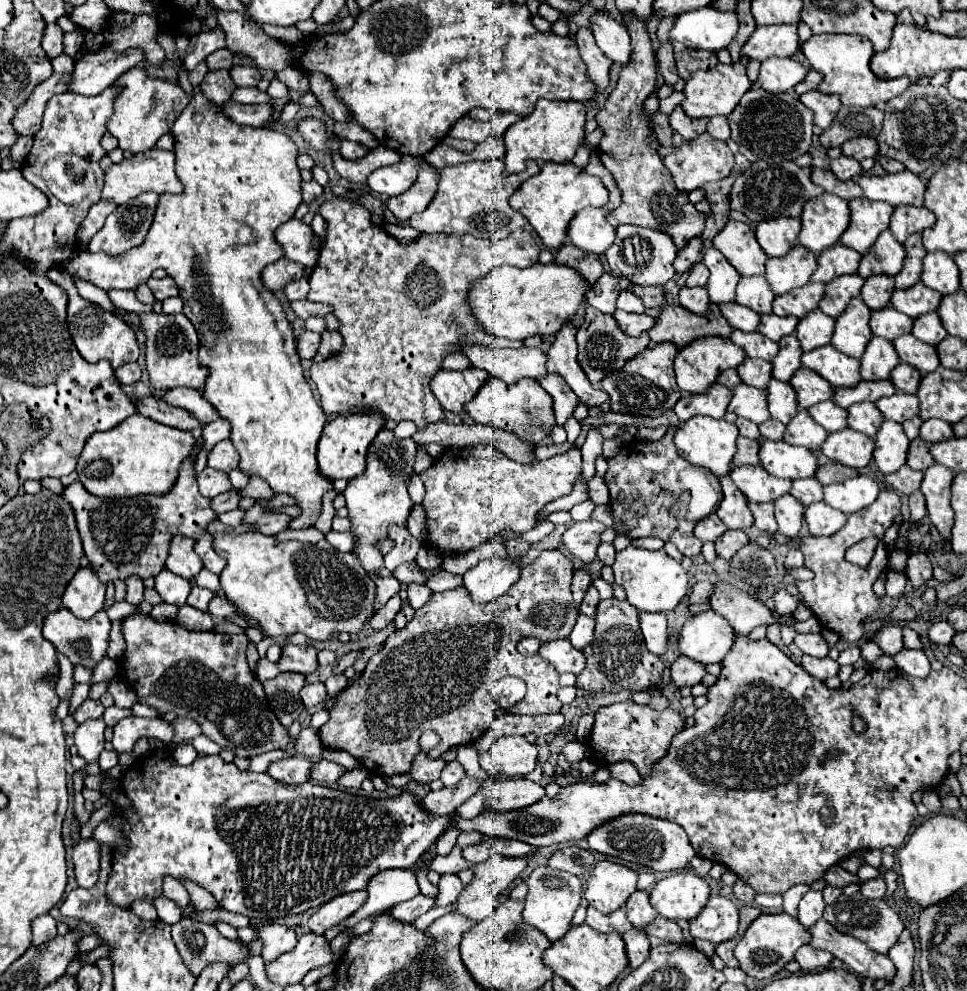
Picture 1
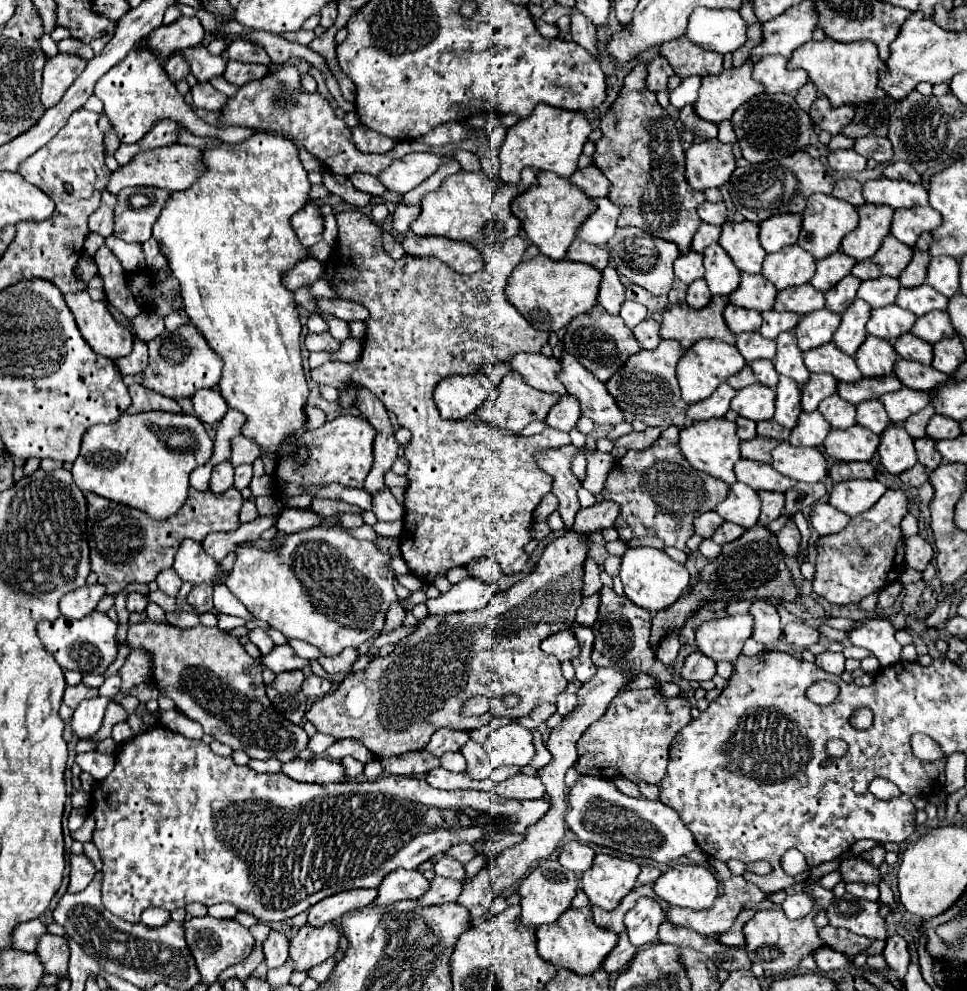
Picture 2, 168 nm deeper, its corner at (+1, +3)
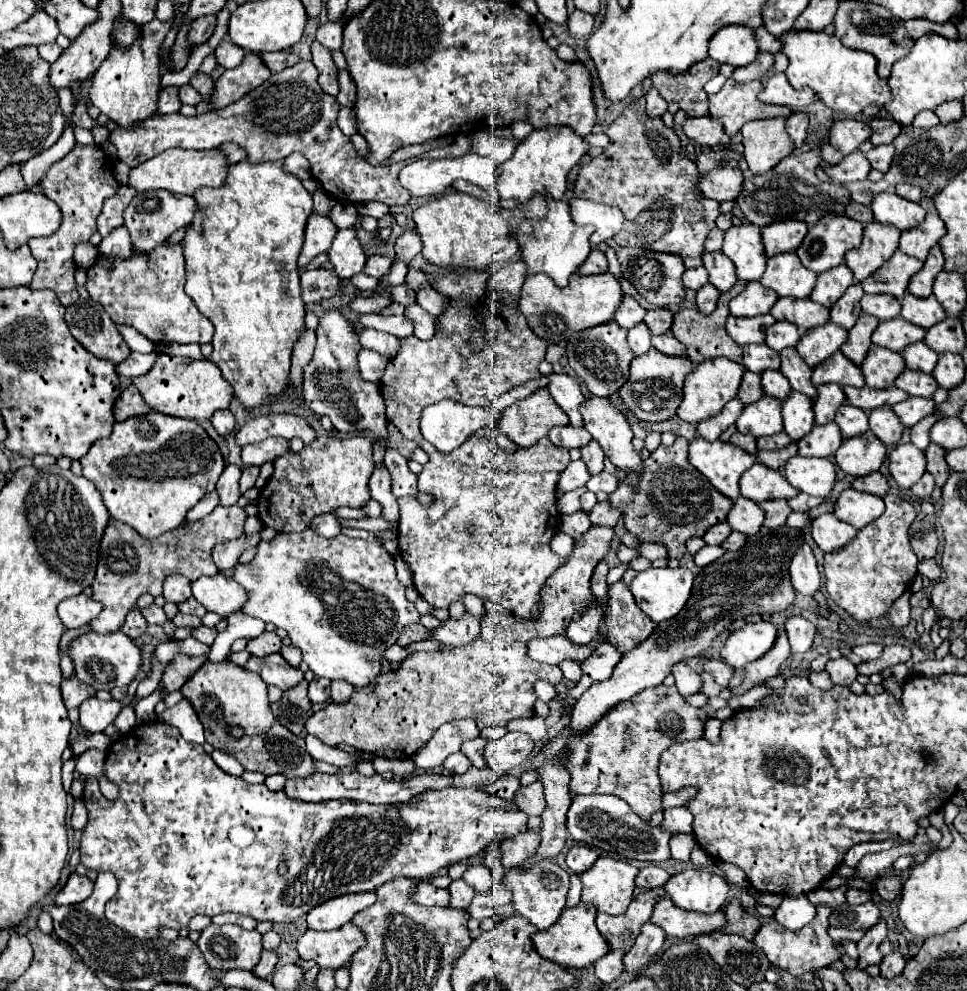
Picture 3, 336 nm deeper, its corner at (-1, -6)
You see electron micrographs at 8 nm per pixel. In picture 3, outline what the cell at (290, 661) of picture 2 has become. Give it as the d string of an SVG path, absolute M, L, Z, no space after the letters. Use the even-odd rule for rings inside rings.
M278 652L276 654L270 654L266 658L252 656L246 662L246 668L252 670L252 672L256 672L256 674L260 674L266 684L274 684L274 686L278 686L282 690L288 690L288 688L296 686L304 678L302 670L290 666L282 658L282 654L278 654Z

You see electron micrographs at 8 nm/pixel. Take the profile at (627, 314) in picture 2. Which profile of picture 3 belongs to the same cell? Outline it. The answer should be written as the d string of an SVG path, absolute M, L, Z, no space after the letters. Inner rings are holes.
M640 322L628 330L628 344L636 356L650 350L650 330L644 322Z

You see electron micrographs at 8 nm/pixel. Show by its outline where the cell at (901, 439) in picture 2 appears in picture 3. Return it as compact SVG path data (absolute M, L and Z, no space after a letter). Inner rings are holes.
M902 442L890 452L888 468L898 486L910 488L912 484L916 484L922 478L922 474L926 470L924 452L920 448L916 448L912 442Z

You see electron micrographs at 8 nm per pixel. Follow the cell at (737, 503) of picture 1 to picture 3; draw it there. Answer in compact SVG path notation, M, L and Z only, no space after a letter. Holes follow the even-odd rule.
M740 496L734 506L728 512L726 522L732 526L732 530L738 530L746 536L754 536L764 520L764 510L750 498Z

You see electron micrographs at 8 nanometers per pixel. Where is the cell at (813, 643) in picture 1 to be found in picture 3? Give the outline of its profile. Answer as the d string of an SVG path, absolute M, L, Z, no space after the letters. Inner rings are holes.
M790 618L786 622L786 632L788 632L788 640L790 640L790 648L792 648L792 654L802 654L802 652L808 652L810 646L812 646L812 640L814 640L814 634L816 634L816 626L804 618Z

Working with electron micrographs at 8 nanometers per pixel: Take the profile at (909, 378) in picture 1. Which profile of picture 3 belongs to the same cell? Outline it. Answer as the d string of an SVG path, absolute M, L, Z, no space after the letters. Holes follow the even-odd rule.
M904 370L896 378L896 386L910 396L924 396L924 398L932 398L932 394L938 390L938 382L934 380L932 374L914 372L914 370Z

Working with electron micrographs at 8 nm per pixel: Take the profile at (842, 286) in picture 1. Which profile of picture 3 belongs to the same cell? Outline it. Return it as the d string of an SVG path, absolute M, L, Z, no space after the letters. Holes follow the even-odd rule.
M852 284L844 296L830 308L830 320L836 322L838 326L844 326L850 330L860 314L860 298L862 298L862 288L858 284Z

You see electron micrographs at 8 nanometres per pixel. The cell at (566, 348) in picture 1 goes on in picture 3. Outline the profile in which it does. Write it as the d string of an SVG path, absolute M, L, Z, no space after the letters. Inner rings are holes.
M592 394L586 396L586 402L580 406L580 414L584 420L584 428L592 434L592 438L602 446L604 454L610 458L610 462L616 468L624 470L642 470L642 460L632 448L632 428L628 418L612 404L610 398L596 398Z

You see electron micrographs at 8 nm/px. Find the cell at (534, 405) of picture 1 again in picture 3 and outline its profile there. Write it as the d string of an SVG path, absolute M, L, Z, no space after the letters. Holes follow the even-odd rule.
M538 388L528 398L514 402L498 420L500 432L520 448L544 438L552 426L564 424L568 424L568 416L552 402L546 388Z

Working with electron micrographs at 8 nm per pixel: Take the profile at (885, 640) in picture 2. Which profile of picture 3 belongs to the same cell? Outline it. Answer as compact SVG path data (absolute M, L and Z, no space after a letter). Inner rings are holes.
M862 644L862 646L854 646L852 648L852 652L856 656L860 656L864 662L878 658L882 654L882 650L884 650L884 646L880 646L880 644Z

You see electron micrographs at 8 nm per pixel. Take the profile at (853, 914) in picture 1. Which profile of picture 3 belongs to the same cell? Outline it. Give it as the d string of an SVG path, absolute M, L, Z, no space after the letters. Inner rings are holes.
M874 902L852 906L852 904L842 904L830 914L830 926L840 926L840 928L850 928L850 930L868 930L880 920L880 910L876 908Z

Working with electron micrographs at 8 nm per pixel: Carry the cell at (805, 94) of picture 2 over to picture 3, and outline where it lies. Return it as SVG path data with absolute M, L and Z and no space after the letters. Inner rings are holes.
M794 112L788 118L788 134L794 138L796 142L796 150L800 150L804 146L804 140L808 136L808 124L810 124L810 116L806 112Z

